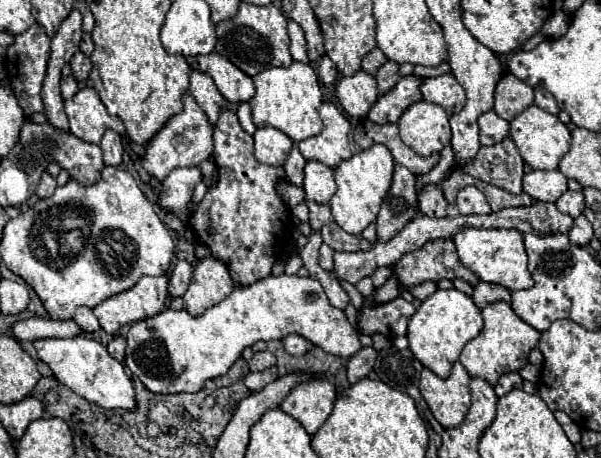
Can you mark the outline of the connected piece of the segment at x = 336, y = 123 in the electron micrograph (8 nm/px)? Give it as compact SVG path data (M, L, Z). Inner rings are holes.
M333 103L321 105L323 131L317 137L299 143L299 151L307 161L319 161L335 169L341 161L351 159L359 149L353 141L353 127L343 111Z

